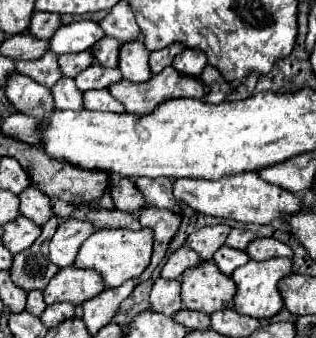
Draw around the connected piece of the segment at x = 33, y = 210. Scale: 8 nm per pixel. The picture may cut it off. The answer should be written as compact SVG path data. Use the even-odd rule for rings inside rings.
M29 186L27 190L23 190L19 200L21 200L21 214L39 226L43 226L53 216L51 200L35 186Z

